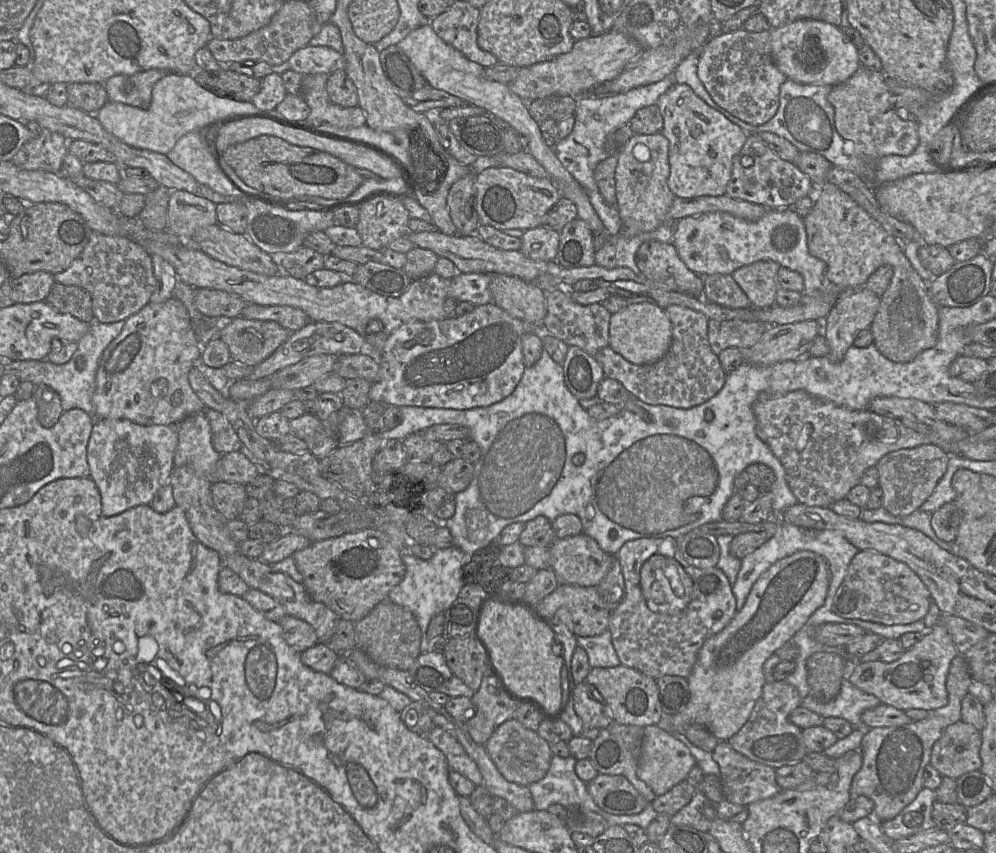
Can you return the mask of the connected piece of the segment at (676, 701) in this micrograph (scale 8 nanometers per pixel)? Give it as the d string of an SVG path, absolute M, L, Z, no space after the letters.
M665 675L656 679L662 713L675 715L687 705L690 691L687 679L681 676Z

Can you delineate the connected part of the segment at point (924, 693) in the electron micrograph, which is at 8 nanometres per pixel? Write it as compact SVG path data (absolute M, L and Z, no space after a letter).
M937 623L930 633L894 662L857 662L849 670L849 681L860 690L877 697L881 703L897 709L935 710L948 703L946 679L950 663L958 654L947 629Z

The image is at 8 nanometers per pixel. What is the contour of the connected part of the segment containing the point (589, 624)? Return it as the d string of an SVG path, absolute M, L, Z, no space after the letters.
M559 585L537 604L539 615L551 621L560 608L566 608L574 624L574 634L592 637L608 629L611 612L601 599L597 587Z

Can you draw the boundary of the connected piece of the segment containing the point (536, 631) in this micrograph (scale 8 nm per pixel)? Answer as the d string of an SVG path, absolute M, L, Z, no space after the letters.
M490 602L482 613L478 631L508 694L519 701L535 700L546 714L559 715L564 708L561 686L563 651L553 629L534 619L522 607Z

